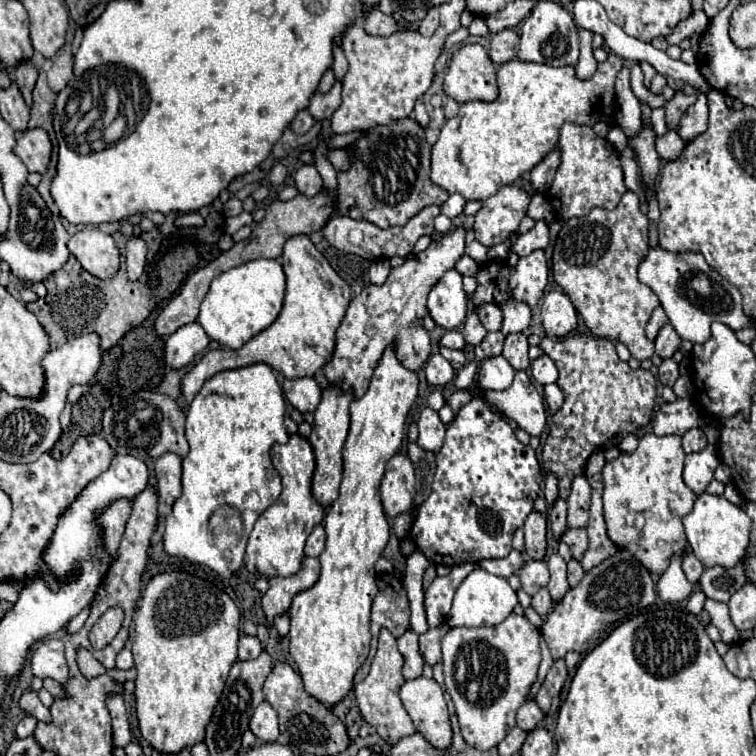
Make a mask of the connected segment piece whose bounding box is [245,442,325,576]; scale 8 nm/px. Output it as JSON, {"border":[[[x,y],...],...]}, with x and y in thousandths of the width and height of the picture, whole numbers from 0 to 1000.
{"border":[[[380,585],[380,587],[364,587],[358,593],[358,608],[364,622],[372,630],[374,638],[374,651],[372,656],[364,661],[361,669],[356,669],[345,685],[337,690],[337,698],[329,709],[327,717],[327,730],[324,730],[324,751],[335,759],[345,759],[345,762],[388,762],[393,759],[393,754],[398,751],[398,743],[403,738],[401,733],[401,722],[406,709],[411,706],[411,701],[417,698],[417,693],[427,690],[430,685],[430,672],[417,661],[414,648],[411,648],[411,632],[417,624],[417,601],[409,585]]]}

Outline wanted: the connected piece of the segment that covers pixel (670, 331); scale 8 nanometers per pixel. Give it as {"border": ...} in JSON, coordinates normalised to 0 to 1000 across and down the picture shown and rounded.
{"border":[[[888,429],[877,431],[866,447],[866,468],[874,474],[888,474],[893,468],[893,463],[898,460],[901,447],[893,439],[893,434]]]}

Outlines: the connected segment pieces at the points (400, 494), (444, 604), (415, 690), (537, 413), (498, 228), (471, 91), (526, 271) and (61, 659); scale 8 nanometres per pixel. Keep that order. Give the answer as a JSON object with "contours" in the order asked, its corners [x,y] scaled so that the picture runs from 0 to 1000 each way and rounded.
{"contours":[[[[522,601],[509,619],[504,638],[504,664],[512,683],[525,683],[546,669],[549,624],[538,601]]],[[[626,743],[599,749],[591,762],[578,762],[573,772],[562,780],[562,810],[565,810],[565,823],[570,831],[589,823],[597,807],[597,794],[602,780],[626,754],[628,754]]],[[[554,894],[549,899],[538,899],[528,918],[549,966],[560,971],[570,987],[578,987],[578,992],[597,987],[599,968],[583,907],[575,899]]],[[[681,492],[681,503],[671,516],[647,516],[642,519],[642,529],[657,542],[663,542],[663,548],[676,553],[697,574],[716,577],[724,558],[718,524],[702,508],[697,492]]],[[[681,243],[665,246],[657,257],[644,262],[639,267],[639,275],[628,283],[628,299],[626,299],[628,317],[639,325],[657,325],[660,320],[671,317],[676,310],[681,310],[687,304],[687,294],[694,288],[700,267],[702,267],[702,262],[689,246],[681,246]]],[[[618,58],[599,69],[586,119],[607,138],[620,132],[649,135],[657,130],[655,87],[636,58]]],[[[708,331],[705,336],[687,341],[684,352],[676,360],[673,378],[679,384],[679,392],[702,407],[710,405],[713,394],[721,386],[726,368],[726,354],[724,354],[724,341],[718,331]]],[[[62,844],[49,849],[41,865],[41,889],[44,894],[54,899],[70,897],[81,907],[91,902],[91,881],[86,876],[86,857],[78,844]]]]}

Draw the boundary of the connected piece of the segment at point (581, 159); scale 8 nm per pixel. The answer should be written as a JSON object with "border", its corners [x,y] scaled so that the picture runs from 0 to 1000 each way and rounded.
{"border":[[[747,161],[742,167],[739,180],[742,220],[734,230],[734,238],[724,254],[737,286],[750,294],[758,286],[774,286],[784,272],[811,278],[821,259],[829,254],[824,243],[824,222],[819,212],[819,201],[795,180],[784,175],[782,167],[766,167],[758,161]]]}

